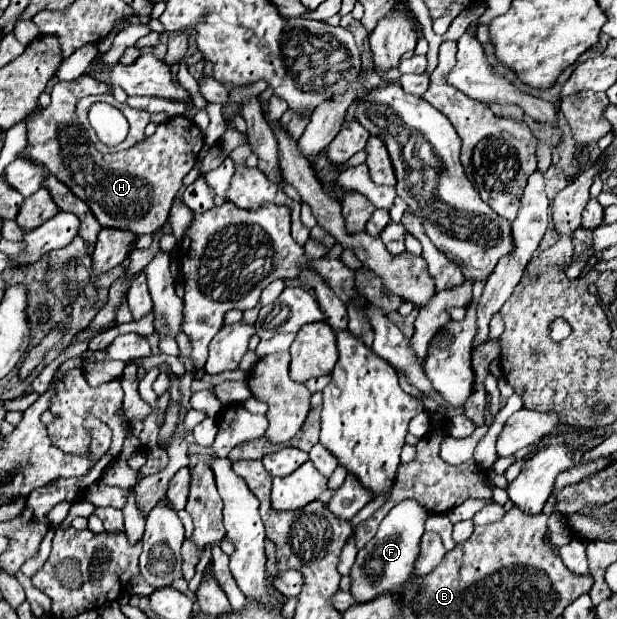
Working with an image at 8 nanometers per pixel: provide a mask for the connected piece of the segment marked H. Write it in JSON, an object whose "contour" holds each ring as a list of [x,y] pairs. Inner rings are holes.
{"contour":[[[81,75],[69,83],[59,81],[51,91],[51,105],[31,113],[25,119],[27,121],[27,149],[25,151],[31,159],[43,163],[51,171],[51,175],[55,175],[61,183],[65,183],[79,199],[83,199],[91,207],[101,227],[119,227],[125,231],[135,231],[137,235],[155,233],[167,221],[171,201],[181,189],[183,177],[193,169],[197,161],[197,151],[203,147],[203,135],[197,133],[197,125],[191,119],[179,115],[161,123],[151,137],[143,139],[143,143],[135,143],[135,147],[129,147],[119,153],[103,155],[93,145],[87,145],[85,135],[79,133],[77,115],[75,115],[77,101],[85,95],[97,95],[97,93],[111,93],[111,89],[105,83],[91,79],[89,75]]]}

